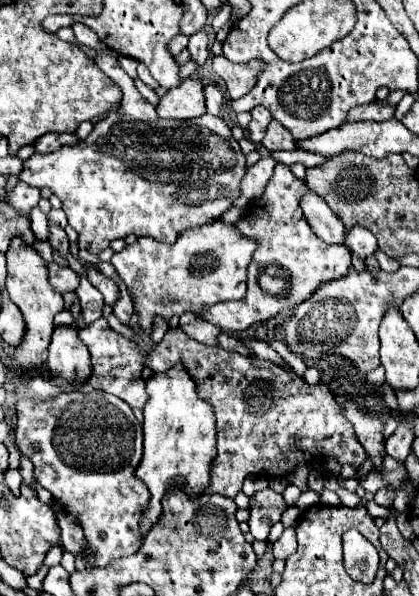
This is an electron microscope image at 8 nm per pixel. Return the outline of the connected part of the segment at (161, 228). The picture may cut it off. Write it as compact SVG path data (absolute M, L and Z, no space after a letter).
M115 52L97 54L95 64L123 90L123 100L113 106L105 118L95 122L89 138L81 140L77 146L63 146L53 154L33 154L25 160L23 172L19 174L19 178L31 186L51 188L63 202L69 226L79 234L79 248L99 254L109 242L127 238L129 234L173 244L187 228L209 224L229 210L231 202L239 196L239 184L247 168L239 142L231 136L231 128L225 120L211 114L193 120L163 120L157 116L155 106L141 98L133 80L119 66Z

